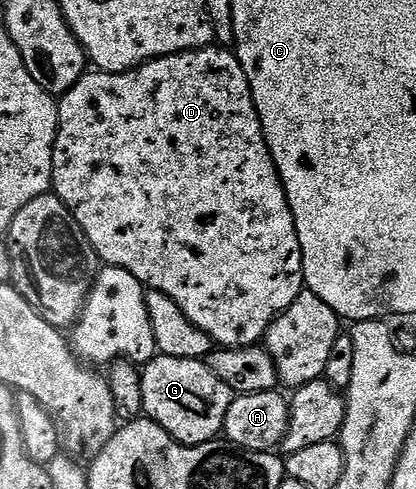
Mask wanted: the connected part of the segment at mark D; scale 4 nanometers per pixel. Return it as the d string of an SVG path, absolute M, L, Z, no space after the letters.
M228 47L187 49L184 53L172 53L169 57L156 57L153 61L146 61L143 65L136 66L135 69L129 69L126 73L88 71L85 72L78 84L69 93L63 94L59 98L58 104L60 107L60 122L58 123L58 135L54 143L52 187L56 196L62 199L64 206L72 213L72 218L79 223L81 231L84 232L86 239L94 247L97 258L105 266L130 271L130 275L134 275L134 279L138 279L149 290L174 299L174 303L178 303L178 307L186 315L186 319L190 323L197 325L202 331L206 331L206 335L210 335L210 339L217 346L226 349L244 349L248 345L263 342L264 335L268 332L269 327L272 326L273 319L282 311L286 311L290 307L290 303L294 303L294 299L298 299L298 295L305 292L306 286L304 283L304 268L302 267L302 247L298 243L298 235L294 227L294 215L288 206L288 200L284 194L284 185L280 181L280 173L276 169L274 159L268 150L268 144L266 143L264 132L258 119L258 111L254 107L254 99L250 95L250 83L246 79L246 71L242 71L242 63L238 63L235 52Z

